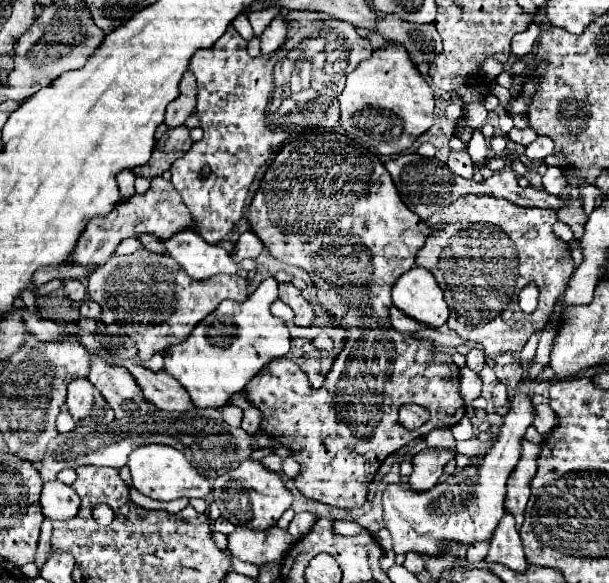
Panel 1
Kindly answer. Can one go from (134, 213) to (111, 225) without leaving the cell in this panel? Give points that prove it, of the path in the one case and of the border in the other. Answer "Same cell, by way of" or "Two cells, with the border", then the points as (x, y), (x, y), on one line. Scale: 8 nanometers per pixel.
Same cell, by way of (123, 218)

